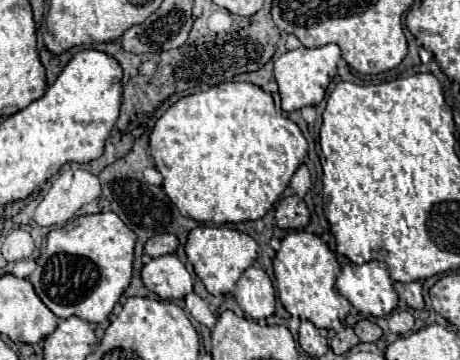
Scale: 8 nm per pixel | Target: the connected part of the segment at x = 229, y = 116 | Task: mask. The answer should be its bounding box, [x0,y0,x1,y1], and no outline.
[149,81,307,225]

